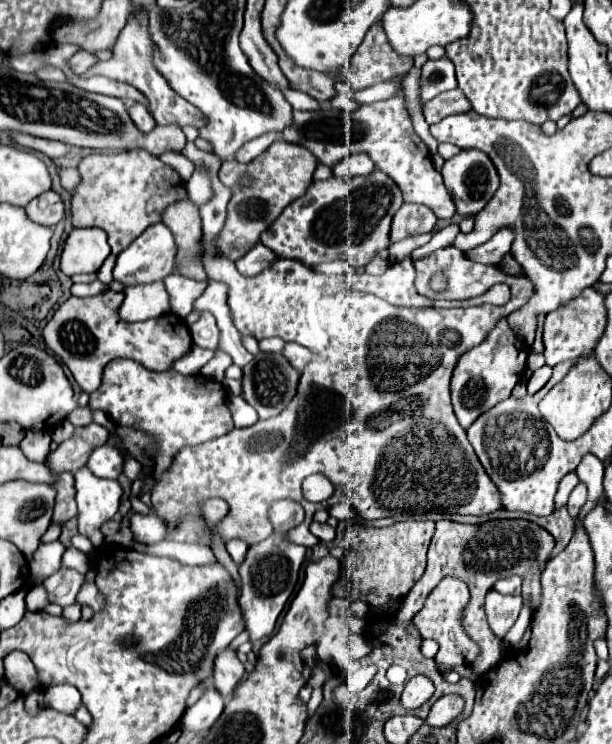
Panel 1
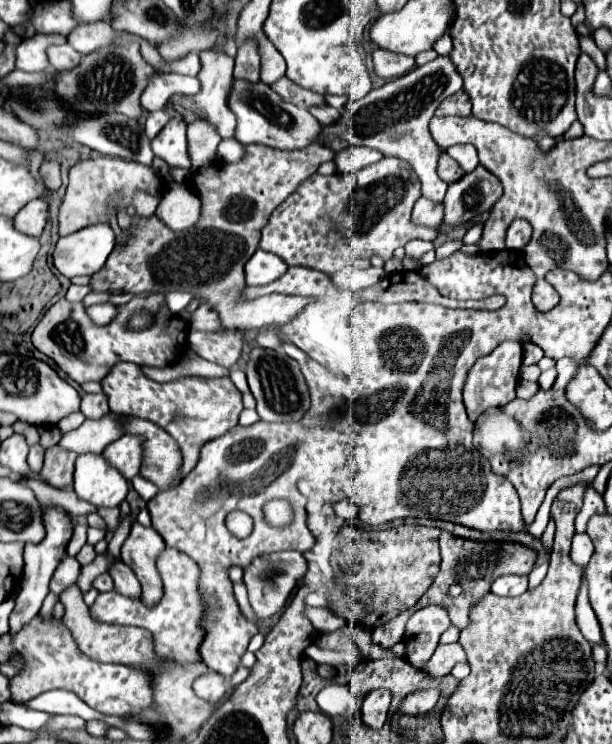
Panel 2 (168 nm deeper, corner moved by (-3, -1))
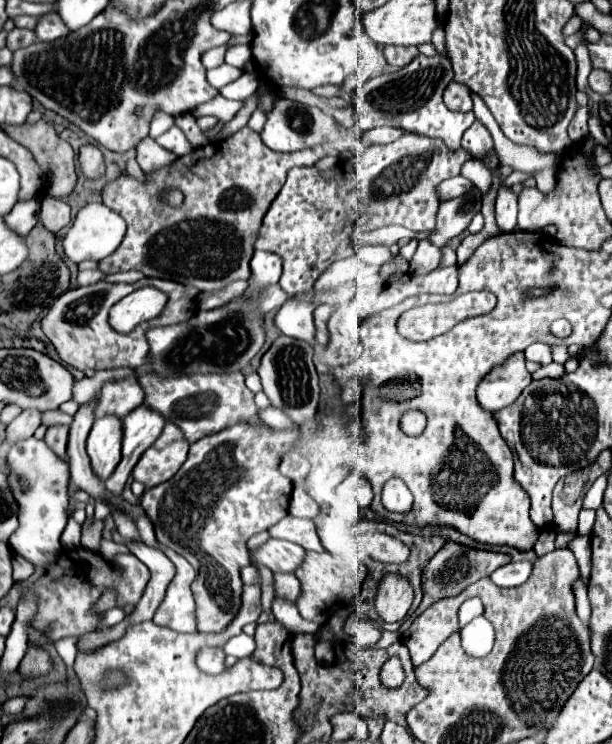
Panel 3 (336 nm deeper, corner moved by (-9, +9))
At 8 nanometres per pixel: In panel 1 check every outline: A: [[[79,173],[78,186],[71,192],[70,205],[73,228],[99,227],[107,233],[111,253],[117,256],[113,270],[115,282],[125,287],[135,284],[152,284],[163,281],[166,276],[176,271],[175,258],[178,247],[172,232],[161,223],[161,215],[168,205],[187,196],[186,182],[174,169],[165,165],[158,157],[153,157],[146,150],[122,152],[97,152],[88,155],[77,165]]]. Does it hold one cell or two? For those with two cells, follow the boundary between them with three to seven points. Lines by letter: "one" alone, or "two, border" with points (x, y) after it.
A: two, border (160, 222), (154, 222), (147, 227), (117, 256)

